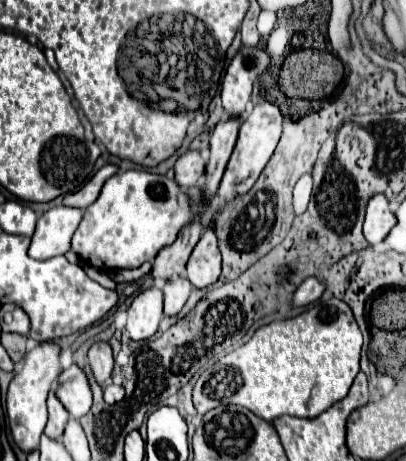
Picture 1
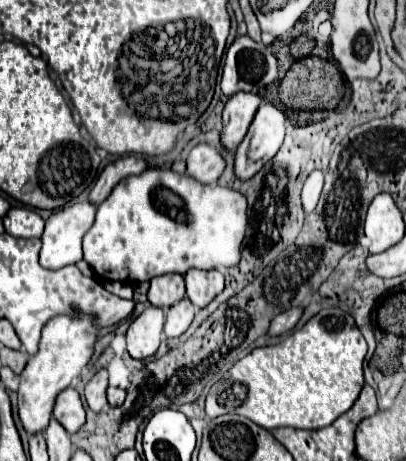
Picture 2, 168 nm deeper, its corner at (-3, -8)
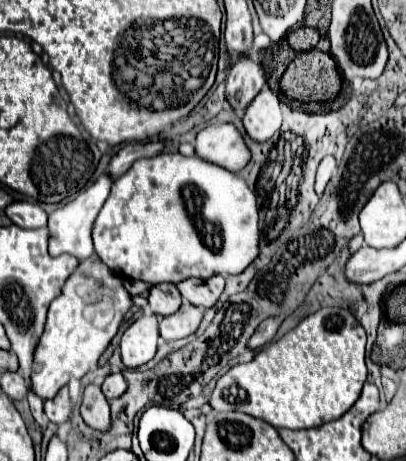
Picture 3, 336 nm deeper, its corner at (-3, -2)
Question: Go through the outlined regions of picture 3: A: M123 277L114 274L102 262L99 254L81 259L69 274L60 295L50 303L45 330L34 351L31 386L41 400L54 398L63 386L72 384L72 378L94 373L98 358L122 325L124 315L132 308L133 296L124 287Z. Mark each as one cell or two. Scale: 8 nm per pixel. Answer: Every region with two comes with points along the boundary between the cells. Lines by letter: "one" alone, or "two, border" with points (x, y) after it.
A: one

